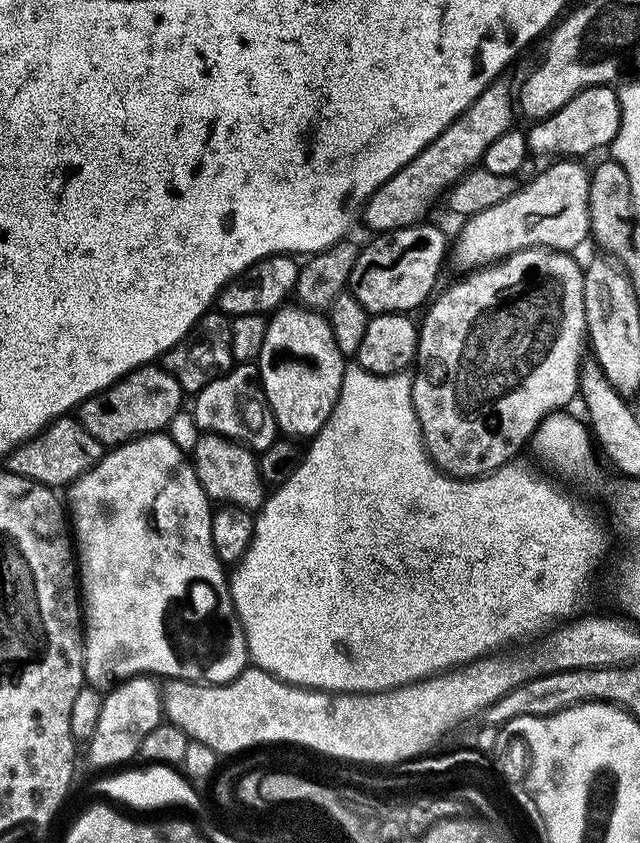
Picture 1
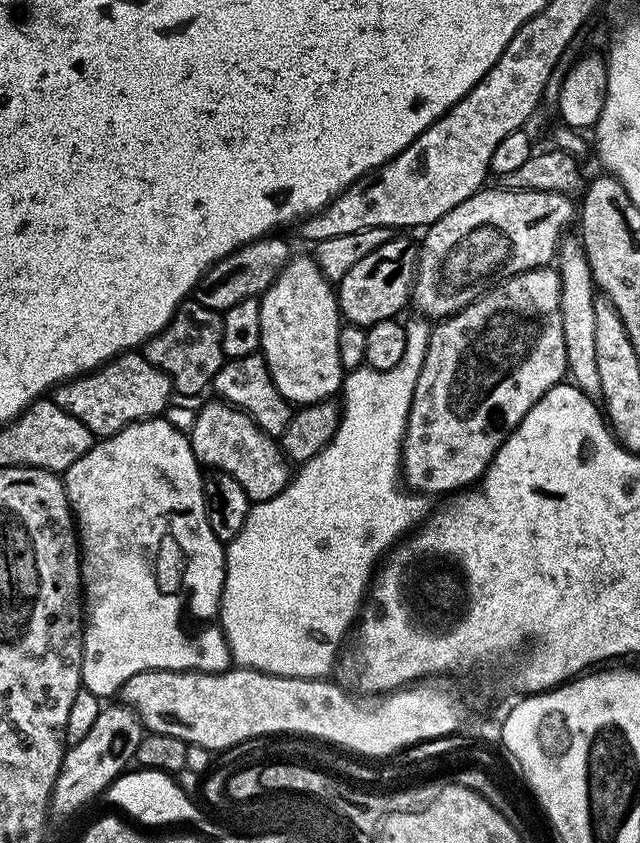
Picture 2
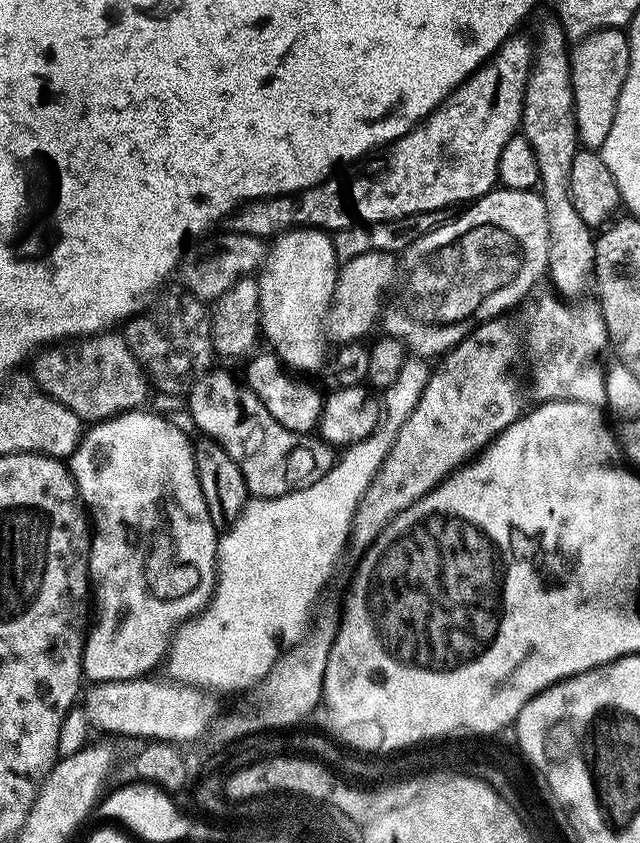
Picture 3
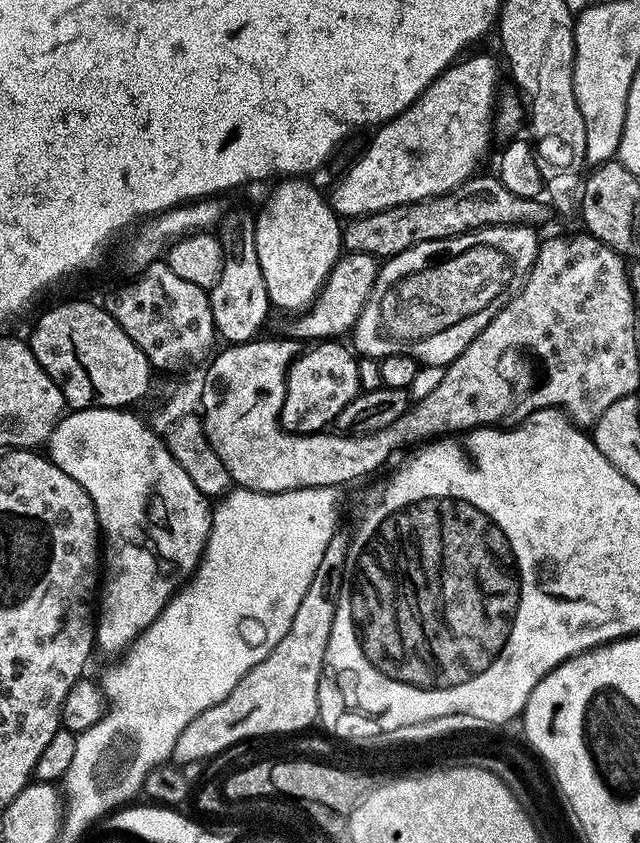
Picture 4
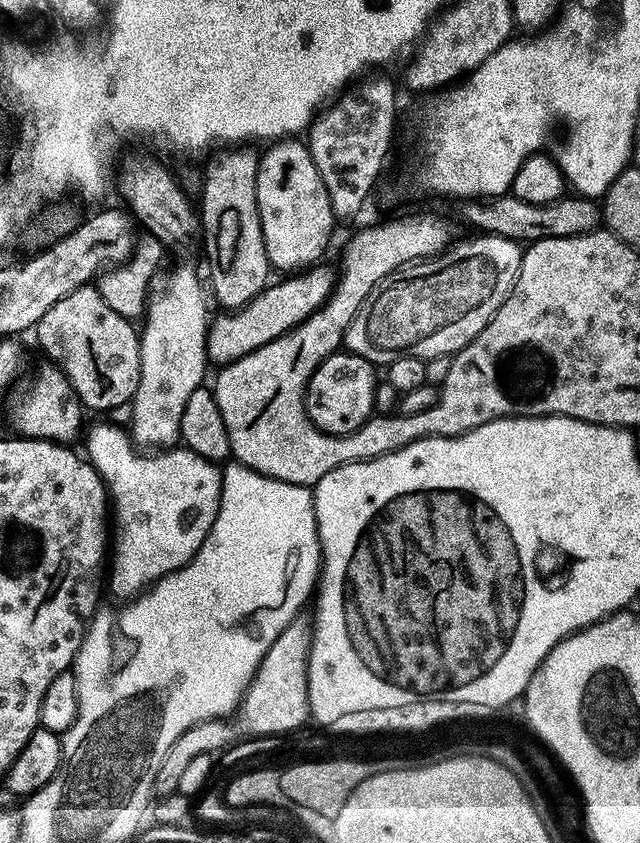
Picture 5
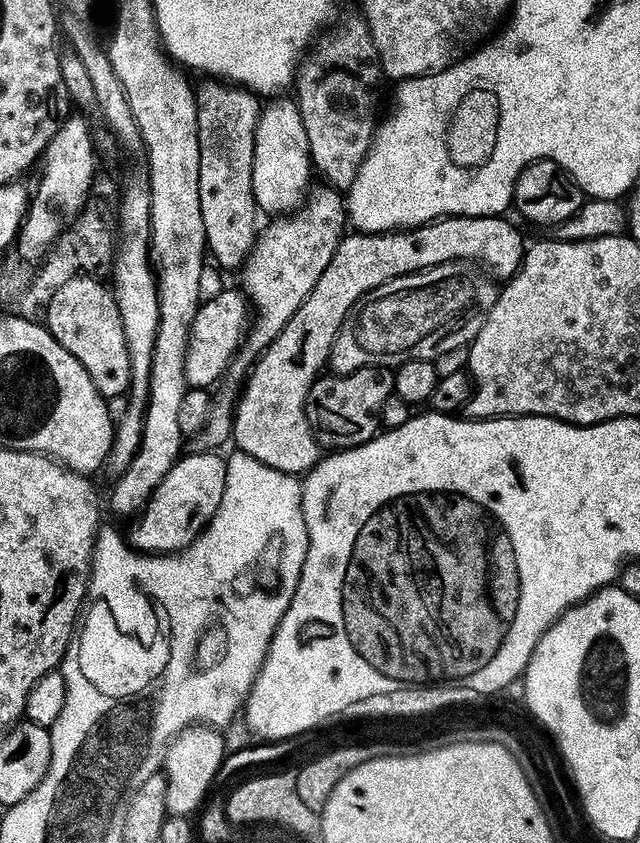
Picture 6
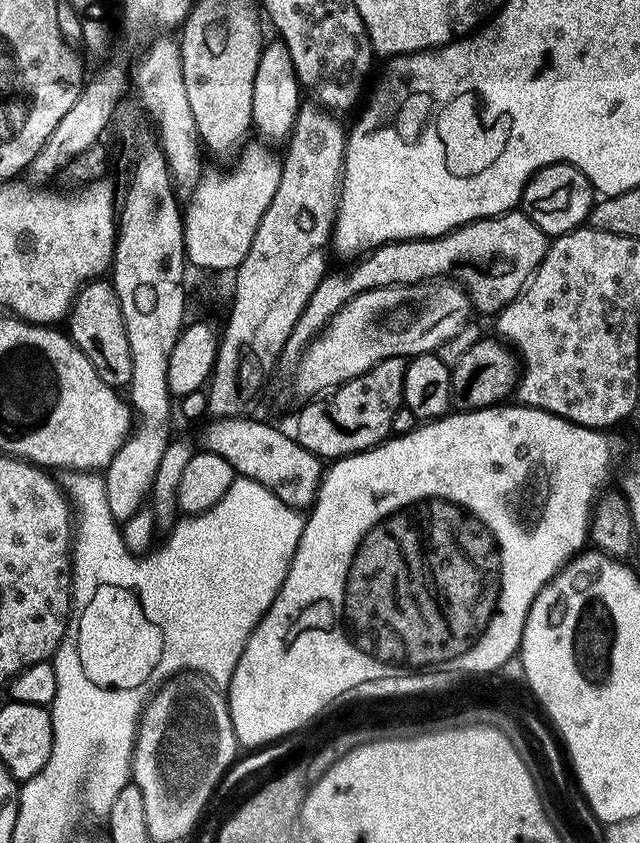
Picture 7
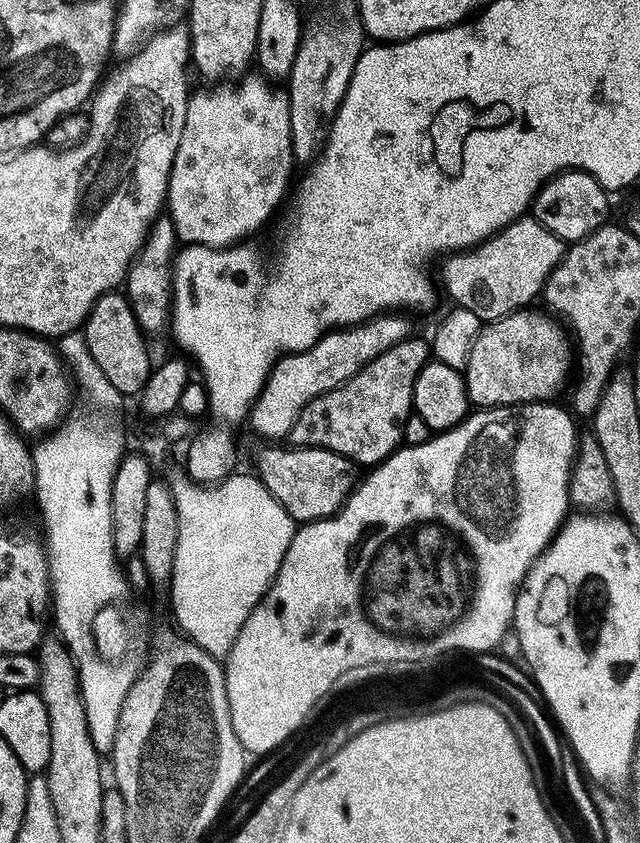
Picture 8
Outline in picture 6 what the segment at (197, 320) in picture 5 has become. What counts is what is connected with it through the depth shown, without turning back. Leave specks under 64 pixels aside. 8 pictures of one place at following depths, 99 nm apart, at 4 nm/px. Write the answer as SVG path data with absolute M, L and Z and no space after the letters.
M166 274L158 282L160 302L160 326L156 336L155 352L152 355L152 375L149 378L149 394L147 407L144 410L144 425L141 430L141 442L130 466L119 475L116 485L112 488L112 508L120 516L132 516L143 512L145 504L151 500L154 490L166 478L166 474L181 459L180 443L186 440L183 430L178 426L178 405L186 391L184 383L184 349L188 347L188 333L196 309L202 303L200 296L200 276L187 274Z

